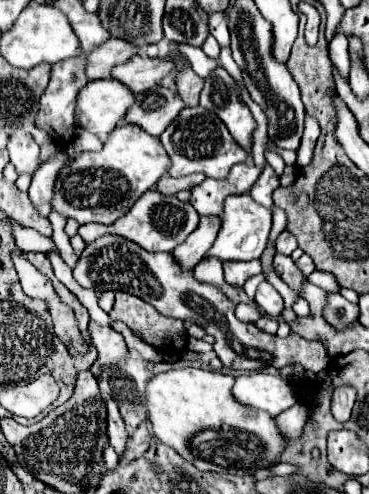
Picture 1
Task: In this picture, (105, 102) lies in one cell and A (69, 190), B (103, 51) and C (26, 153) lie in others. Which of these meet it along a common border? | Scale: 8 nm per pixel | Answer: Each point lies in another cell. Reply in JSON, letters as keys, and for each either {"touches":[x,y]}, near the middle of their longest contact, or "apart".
{"A":{"touches":[112,131]},"B":{"touches":[100,78]},"C":"apart"}

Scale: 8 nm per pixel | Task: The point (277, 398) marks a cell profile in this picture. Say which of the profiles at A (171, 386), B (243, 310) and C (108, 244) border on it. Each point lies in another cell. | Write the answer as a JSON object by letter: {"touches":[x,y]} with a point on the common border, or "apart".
{"A":{"touches":[245,403]},"B":"apart","C":{"touches":[249,371]}}

